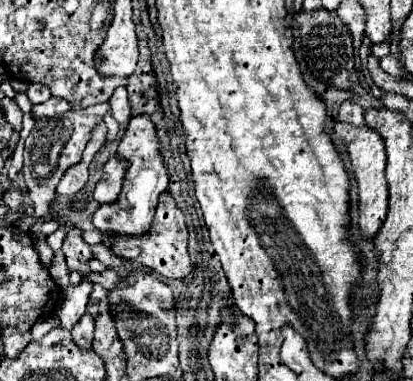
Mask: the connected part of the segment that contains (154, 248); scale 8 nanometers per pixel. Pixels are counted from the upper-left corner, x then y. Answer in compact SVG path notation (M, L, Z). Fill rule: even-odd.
M164 191L160 195L152 227L140 237L116 235L112 251L166 279L184 279L192 271L192 263L190 263L190 255L188 255L188 229L184 223L184 215L168 191Z

